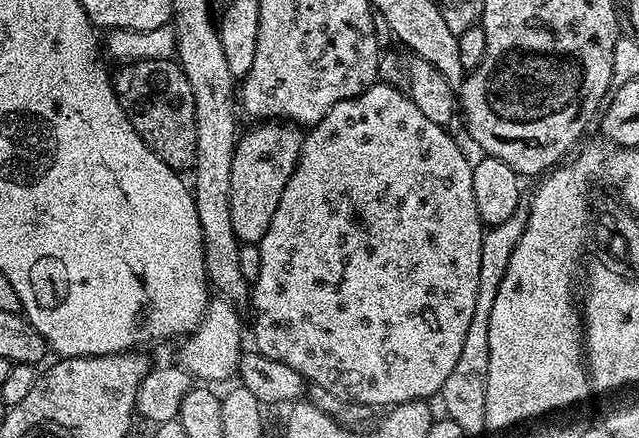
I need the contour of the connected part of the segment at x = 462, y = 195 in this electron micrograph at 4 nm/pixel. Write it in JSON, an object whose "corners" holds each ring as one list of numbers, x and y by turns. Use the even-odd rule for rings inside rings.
{"corners":[[376,83,376,84,373,84,373,85,371,85,371,86,369,86,369,88,368,88,368,89,366,89,366,90,365,90,365,91,364,91,364,92,363,92,363,94,361,94,361,96,360,96,360,97,354,97,354,98,353,98,353,99,345,99,345,100,344,100,344,101,342,101,342,102,341,102,341,103,337,103,337,107,333,107,333,111,329,111,329,115,325,115,325,116,324,116,324,117,323,117,323,118,322,118,322,119,321,119,321,120,319,120,319,122,317,122,317,124,316,124,316,125,313,125,313,126,310,126,310,129,309,129,309,132,308,132,308,133,307,133,307,134,306,134,306,136,304,136,304,138,303,138,303,150,301,150,301,151,300,151,300,152,299,152,299,162,298,162,298,163,297,163,297,167,296,167,296,168,295,168,295,170,294,170,294,171,293,171,293,175,292,175,292,176,291,176,291,178,290,178,290,179,289,179,289,183,285,183,285,191,281,191,281,203,277,203,277,211,273,211,273,223,269,223,269,231,265,231,265,235,264,235,264,236,263,236,263,238,262,238,262,239,260,239,260,241,258,241,258,242,257,242,257,244,258,244,258,246,259,246,259,250,260,250,260,251,261,251,261,271,260,271,260,272,259,272,259,274,258,274,258,275,257,275,257,279,256,279,256,280,255,280,255,282,254,282,254,283,253,283,253,284,252,284,252,285,251,285,251,286,250,286,250,289,249,289,249,310,250,310,250,309,251,309,251,333,252,333,252,335,253,335,253,336,255,336,255,345,254,345,254,348,255,348,255,349,256,349,256,350,257,350,257,351,258,351,258,352,259,352,259,353,260,353,260,354,261,354,261,355,265,355,265,356,266,356,266,357,272,357,272,358,273,358,273,360,274,360,274,361,285,361,285,362,288,362,288,363,291,363,291,362,294,362,294,361,295,361,295,360,296,360,296,359,295,359,295,358,294,358,294,357,319,357,319,356,321,356,321,355,322,355,322,353,324,353,324,355,325,355,325,356,327,356,327,357,328,357,328,359,329,359,329,360,331,360,331,361,339,361,339,374,337,374,337,375,336,375,336,377,335,377,335,386,333,386,333,389,334,389,334,392,335,392,335,393,336,393,336,394,338,394,338,396,340,396,340,397,342,397,342,398,344,398,344,399,346,399,346,400,348,400,348,401,353,401,353,402,356,402,356,403,358,403,358,404,360,404,360,405,369,405,369,406,372,406,372,407,378,407,378,405,384,405,384,406,383,406,383,407,390,407,390,406,393,406,393,405,400,405,400,404,401,404,401,403,403,403,403,402,405,402,405,401,427,401,427,400,428,400,428,399,431,399,431,396,433,396,433,395,434,395,434,393,435,393,435,396,436,396,436,395,439,395,439,394,442,394,442,392,443,392,443,384,444,384,444,383,445,383,445,379,449,379,449,375,450,375,450,374,451,374,451,372,453,372,453,366,454,366,454,365,455,365,455,364,457,364,457,358,459,358,459,356,460,356,460,355,461,355,461,347,462,347,462,345,463,345,463,344,465,344,465,335,466,335,466,333,467,333,467,332,469,332,469,323,473,323,473,311,474,311,474,310,475,310,475,308,476,308,476,307,477,307,477,291,478,291,478,290,479,290,479,276,480,276,480,275,481,275,481,243,482,243,482,242,483,242,483,235,484,235,484,232,485,232,485,226,484,226,484,224,483,224,483,220,482,220,482,219,481,219,481,215,480,215,480,214,479,214,479,212,478,212,478,211,477,211,477,199,473,199,473,165,472,165,472,162,471,162,471,161,470,161,470,160,469,160,469,161,468,161,468,162,467,162,467,157,468,157,468,154,467,154,467,153,466,153,466,152,465,152,465,151,464,151,464,149,462,149,462,148,461,148,461,147,460,147,460,146,459,146,459,143,458,143,458,140,456,140,456,138,455,138,455,137,454,137,454,136,453,136,453,137,452,137,452,138,451,138,451,137,450,137,450,135,449,135,449,134,447,134,447,132,448,132,448,130,447,130,447,129,446,129,446,128,444,128,444,126,441,126,441,125,438,125,438,124,437,124,437,123,432,123,432,121,430,121,430,120,429,120,429,119,428,119,428,118,427,118,427,116,426,116,426,115,421,115,421,111,420,111,420,110,419,110,419,108,418,108,418,107,417,107,417,103,413,103,413,99,412,99,412,98,411,98,411,97,410,97,410,95,408,95,408,94,407,94,407,93,406,93,406,92,404,92,404,90,403,90,403,89,402,89,402,88,400,88,400,89,401,89,401,90,399,90,399,87,396,87,396,86,395,86,395,85,394,85,394,84,384,84,384,83]]}

